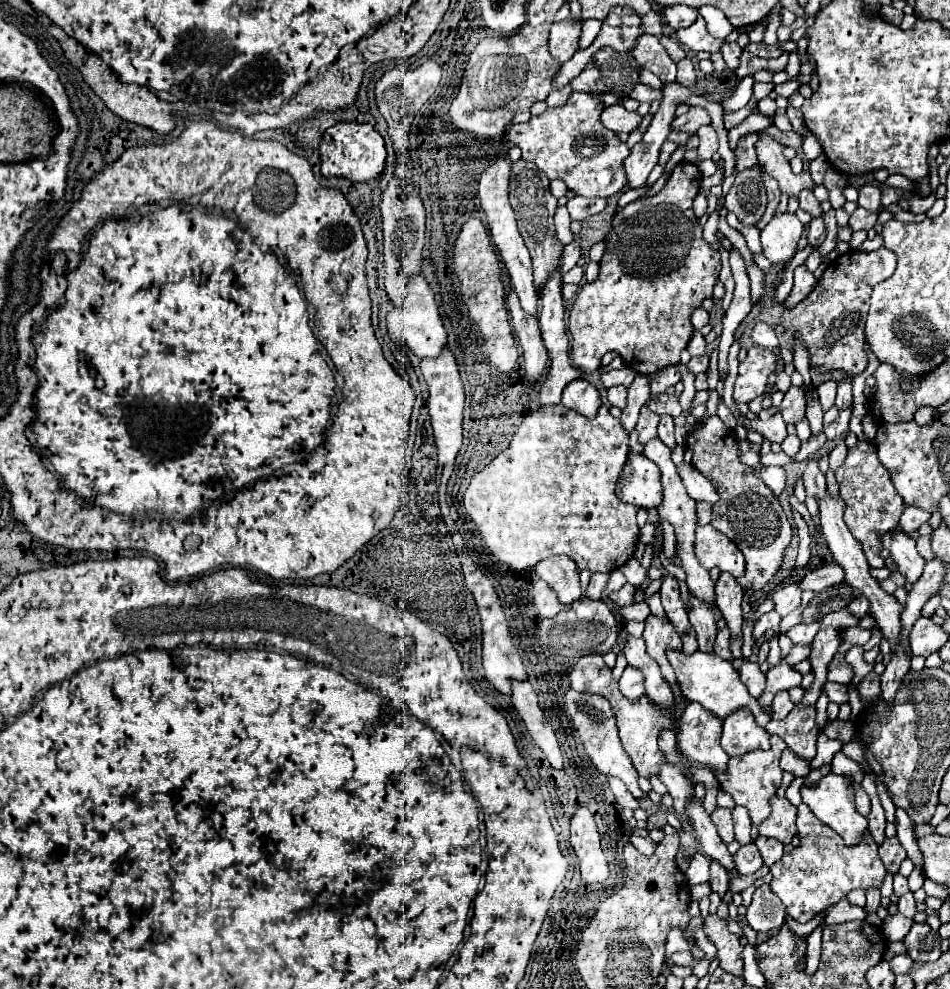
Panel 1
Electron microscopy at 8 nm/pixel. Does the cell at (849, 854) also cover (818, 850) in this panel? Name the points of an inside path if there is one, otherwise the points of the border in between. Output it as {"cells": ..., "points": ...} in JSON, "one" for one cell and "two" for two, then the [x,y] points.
{"cells":"one","points":[[833,858]]}

